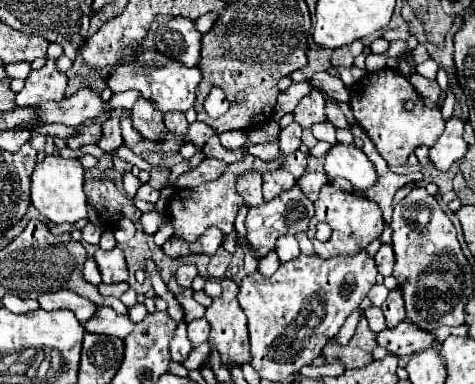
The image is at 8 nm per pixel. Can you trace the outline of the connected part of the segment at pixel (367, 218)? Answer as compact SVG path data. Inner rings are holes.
M323 188L321 196L315 202L315 216L309 222L307 234L309 240L315 246L315 252L321 258L329 258L333 254L357 254L361 248L371 244L379 234L383 232L383 214L381 206L368 198L357 197L353 192L335 190L335 188ZM319 222L327 222L333 228L333 236L327 242L319 242L315 238L315 226Z

